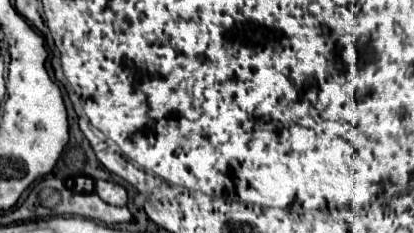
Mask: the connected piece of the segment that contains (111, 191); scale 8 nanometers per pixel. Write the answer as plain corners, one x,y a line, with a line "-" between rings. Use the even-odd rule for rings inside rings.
95,181
95,193
109,205
125,207
127,205
127,191
111,181

